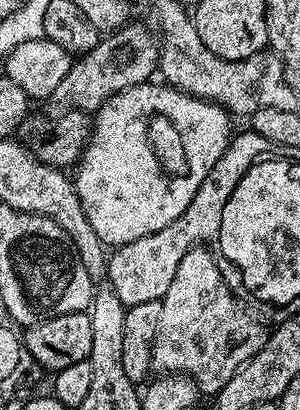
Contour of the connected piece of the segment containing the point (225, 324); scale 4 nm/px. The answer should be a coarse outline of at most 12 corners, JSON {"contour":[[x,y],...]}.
{"contour":[[196,246],[163,295],[151,370],[221,391],[265,331]]}

